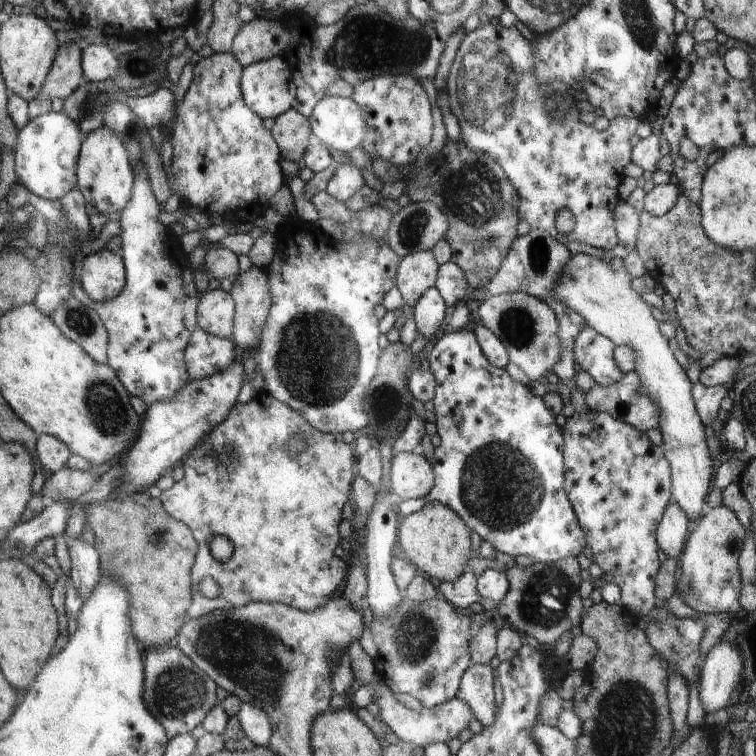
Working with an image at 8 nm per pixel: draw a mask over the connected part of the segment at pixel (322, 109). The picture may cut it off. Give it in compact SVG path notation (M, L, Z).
M326 96L326 102L320 102L313 111L314 118L309 118L312 132L325 147L347 153L365 140L368 124L351 96Z

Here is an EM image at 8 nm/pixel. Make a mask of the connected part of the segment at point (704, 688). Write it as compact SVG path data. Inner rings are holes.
M720 640L708 652L701 666L700 704L706 717L728 705L730 696L743 680L744 658L735 643Z

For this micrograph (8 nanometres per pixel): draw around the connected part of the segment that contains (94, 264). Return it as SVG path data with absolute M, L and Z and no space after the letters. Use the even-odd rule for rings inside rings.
M106 248L86 255L81 262L79 279L92 302L110 301L128 283L124 259Z

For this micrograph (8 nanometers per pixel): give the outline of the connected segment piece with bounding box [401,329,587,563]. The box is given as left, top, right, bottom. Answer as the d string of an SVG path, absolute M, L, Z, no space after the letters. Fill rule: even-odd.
M458 329L451 331L443 331L438 335L437 341L433 344L432 351L428 354L428 362L430 363L429 370L433 371L436 376L437 388L436 396L433 398L435 415L436 415L436 428L438 436L441 438L440 446L435 448L434 451L434 464L433 470L436 476L436 482L433 486L432 492L428 496L419 499L410 499L402 501L401 511L402 516L408 516L420 510L425 504L429 502L441 502L449 506L455 511L470 527L474 530L481 540L490 542L495 550L504 552L509 556L530 556L535 562L556 562L561 561L566 556L578 556L586 544L585 531L578 526L576 514L574 509L570 506L566 492L562 488L564 484L564 464L562 464L562 430L556 426L552 412L544 406L542 398L536 398L534 394L530 394L526 390L526 385L520 382L514 382L508 374L506 369L496 367L489 361L486 354L481 350L476 342L475 332L468 332L468 330Z

